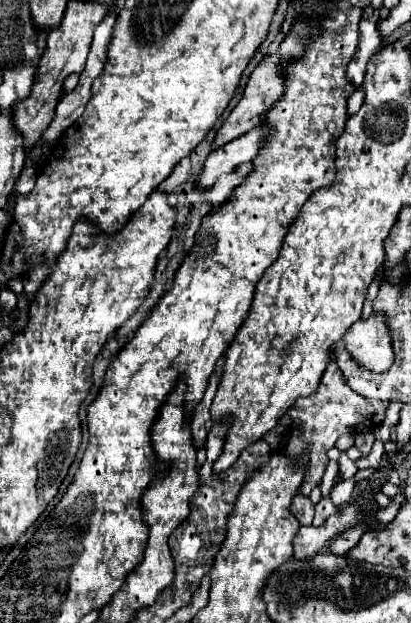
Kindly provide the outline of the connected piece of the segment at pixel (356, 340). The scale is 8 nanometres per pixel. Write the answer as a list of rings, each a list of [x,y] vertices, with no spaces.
[[[372,315],[366,321],[356,321],[346,333],[344,343],[346,351],[370,371],[386,371],[394,363],[390,333],[380,315]]]

